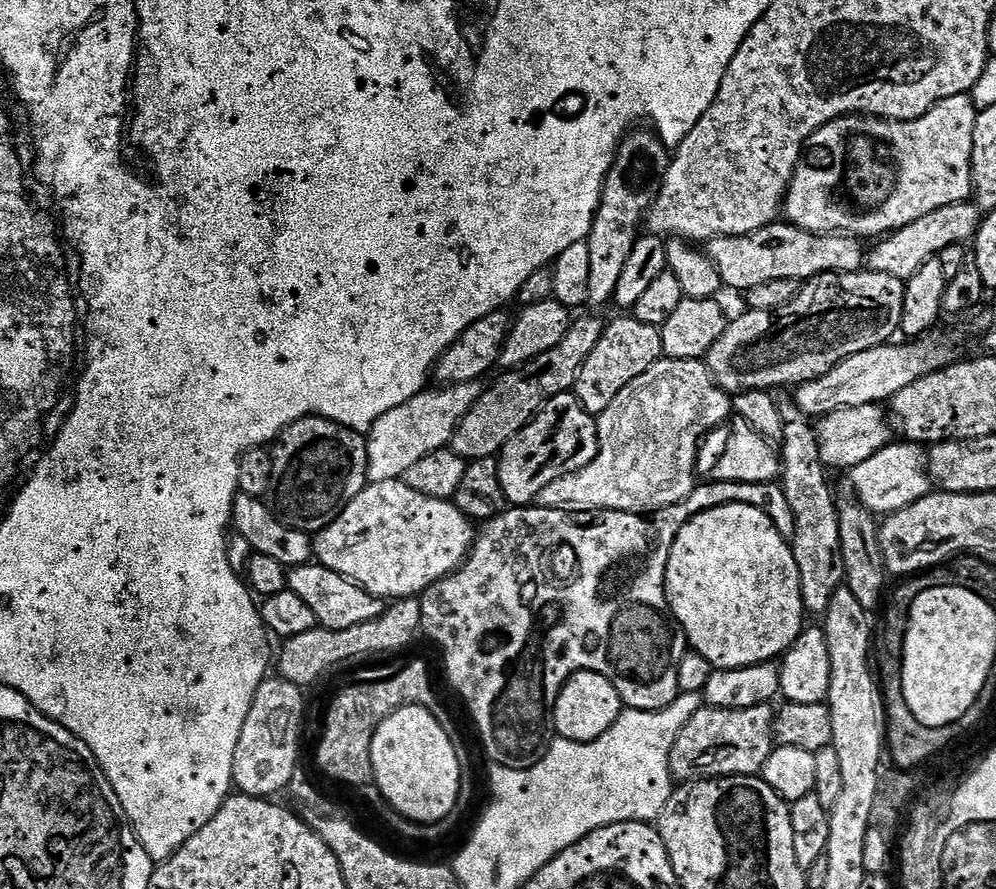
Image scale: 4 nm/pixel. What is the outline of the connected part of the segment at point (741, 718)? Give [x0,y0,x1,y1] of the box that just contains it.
[670,704,774,782]

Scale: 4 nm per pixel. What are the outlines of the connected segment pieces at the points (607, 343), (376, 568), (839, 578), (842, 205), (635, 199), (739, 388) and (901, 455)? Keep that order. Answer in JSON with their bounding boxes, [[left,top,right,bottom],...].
[[574,318,663,417],[314,479,474,602],[778,399,845,618],[783,95,978,238],[587,130,669,308],[706,270,904,394],[850,442,933,514]]

